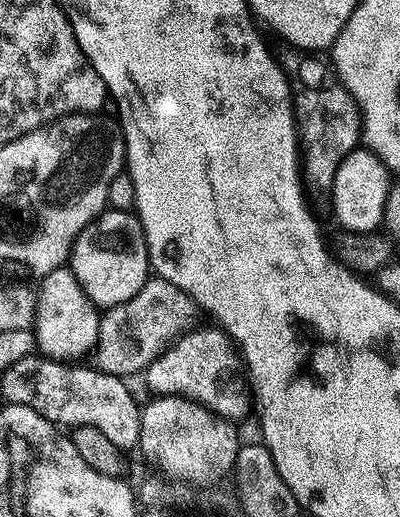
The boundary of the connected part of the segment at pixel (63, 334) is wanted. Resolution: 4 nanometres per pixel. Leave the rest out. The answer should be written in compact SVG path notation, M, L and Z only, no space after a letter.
M69 268L53 270L40 279L36 286L34 304L34 340L37 349L56 362L73 363L89 355L98 345L99 307L80 288Z

